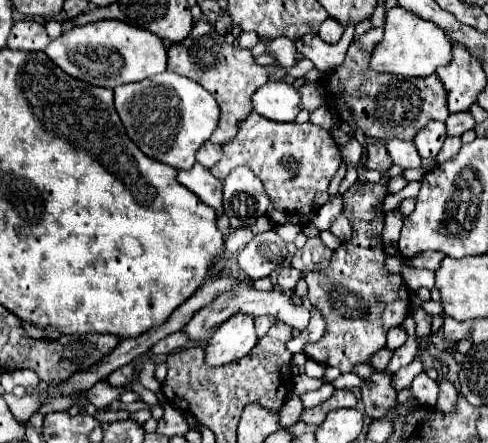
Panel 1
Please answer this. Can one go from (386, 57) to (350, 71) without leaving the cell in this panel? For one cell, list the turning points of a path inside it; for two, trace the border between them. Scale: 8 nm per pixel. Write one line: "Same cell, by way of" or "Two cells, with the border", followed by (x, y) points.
Two cells, with the border (383, 27), (385, 31), (384, 38), (373, 50), (369, 66), (377, 72), (395, 73), (397, 76), (404, 77), (421, 77)

